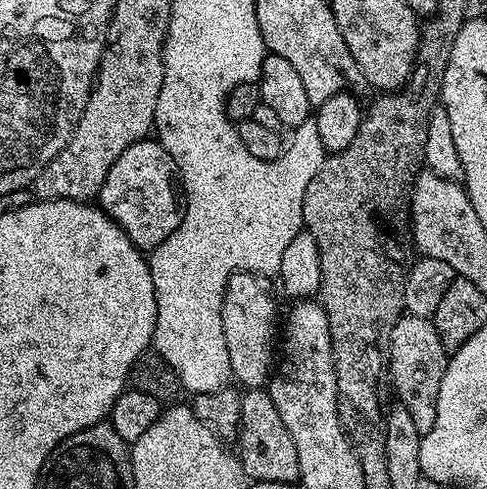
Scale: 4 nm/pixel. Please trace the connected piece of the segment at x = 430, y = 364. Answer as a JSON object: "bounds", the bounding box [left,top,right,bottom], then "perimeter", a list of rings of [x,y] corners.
{"bounds":[388,314,448,437],"perimeter":[[[403,314],[396,326],[392,326],[388,369],[392,392],[397,403],[408,410],[422,437],[432,430],[432,426],[436,426],[436,402],[440,398],[440,382],[444,382],[447,359],[448,353],[440,342],[440,334],[436,334],[433,319]]]}

